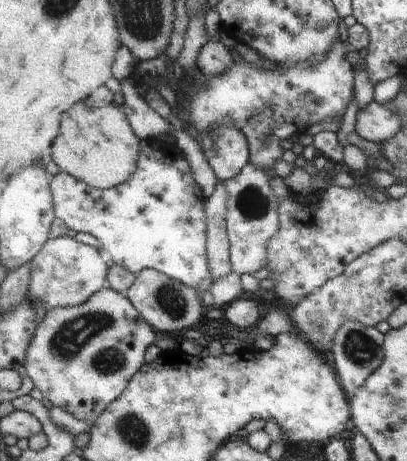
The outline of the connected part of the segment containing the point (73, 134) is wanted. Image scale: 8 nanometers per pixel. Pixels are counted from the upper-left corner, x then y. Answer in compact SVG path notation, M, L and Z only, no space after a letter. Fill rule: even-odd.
M84 101L62 116L62 136L54 142L54 160L62 171L69 172L99 189L107 189L134 174L140 156L141 140L133 131L128 117L115 103L96 110Z

